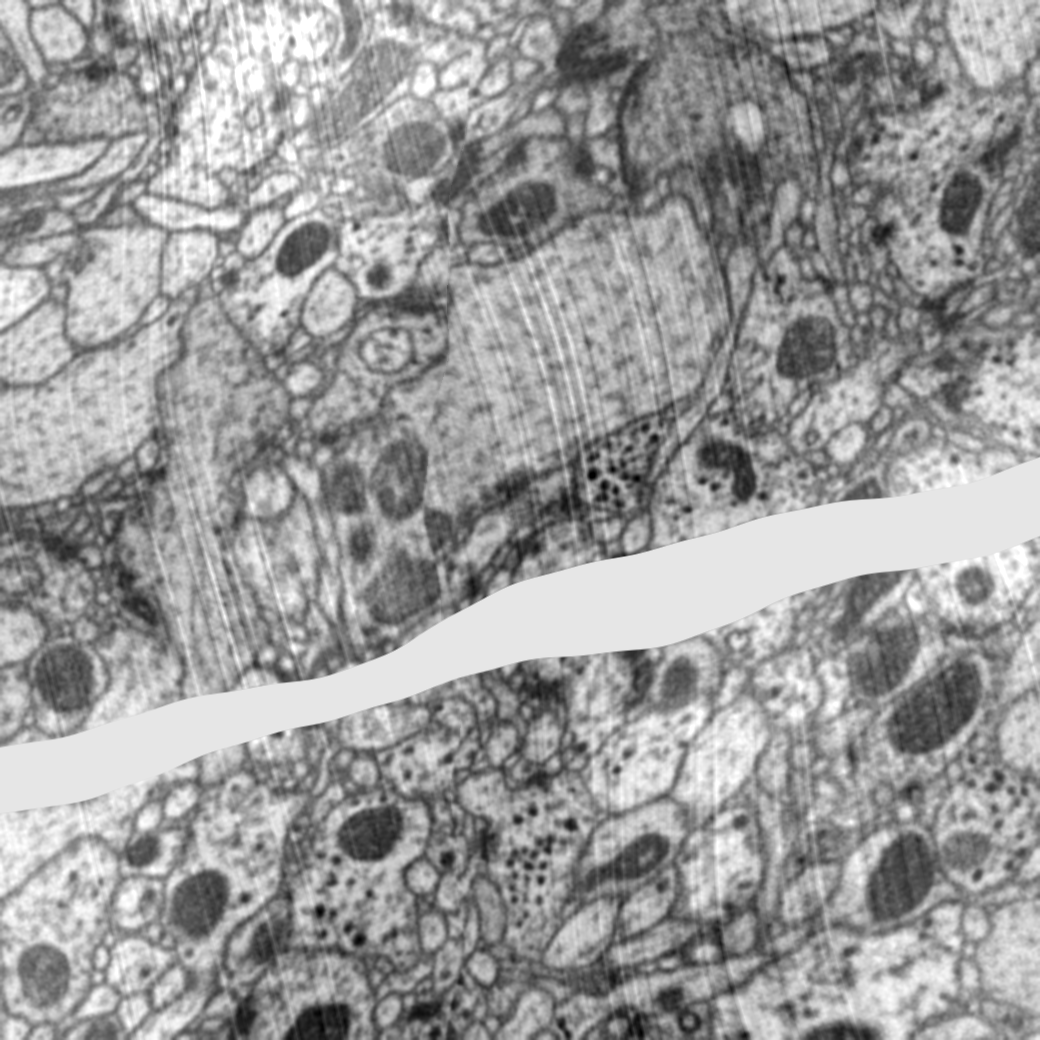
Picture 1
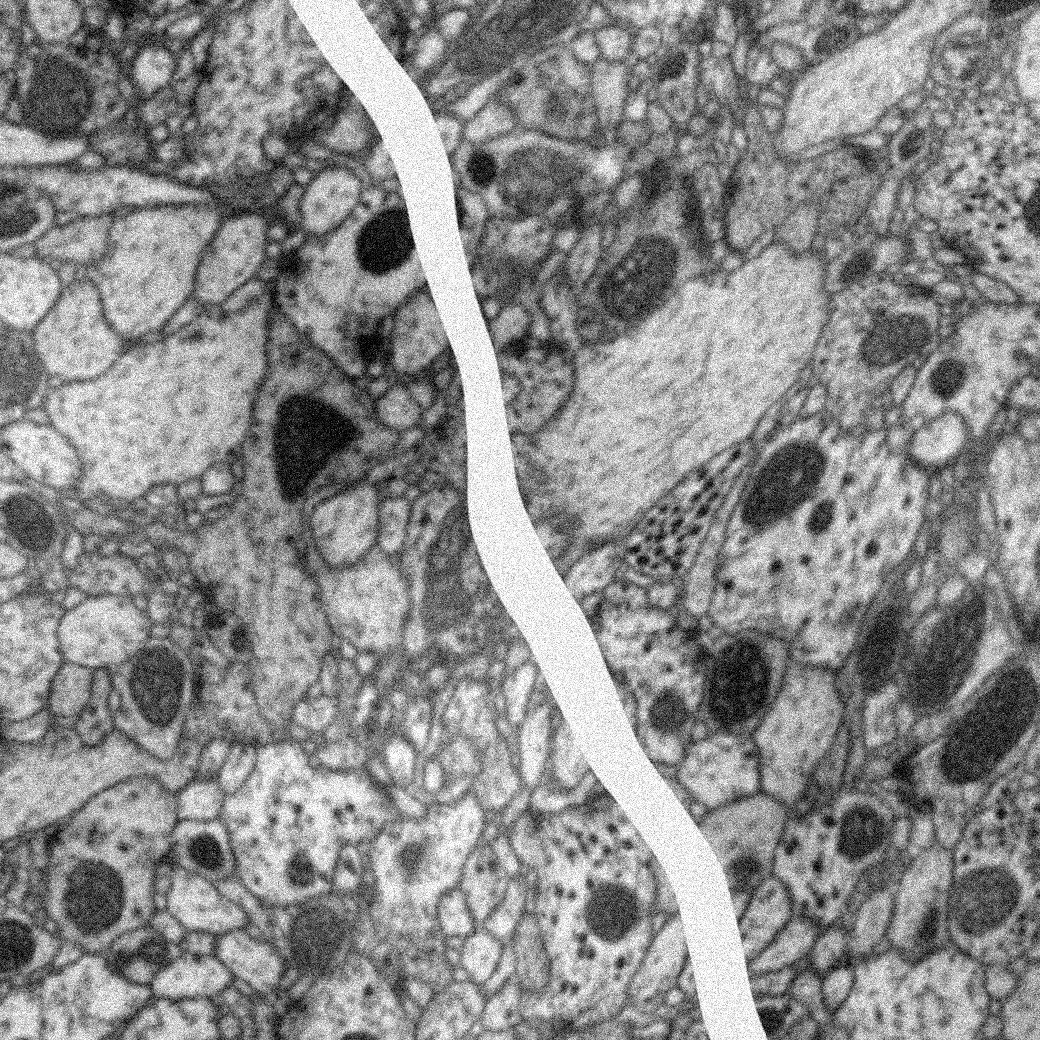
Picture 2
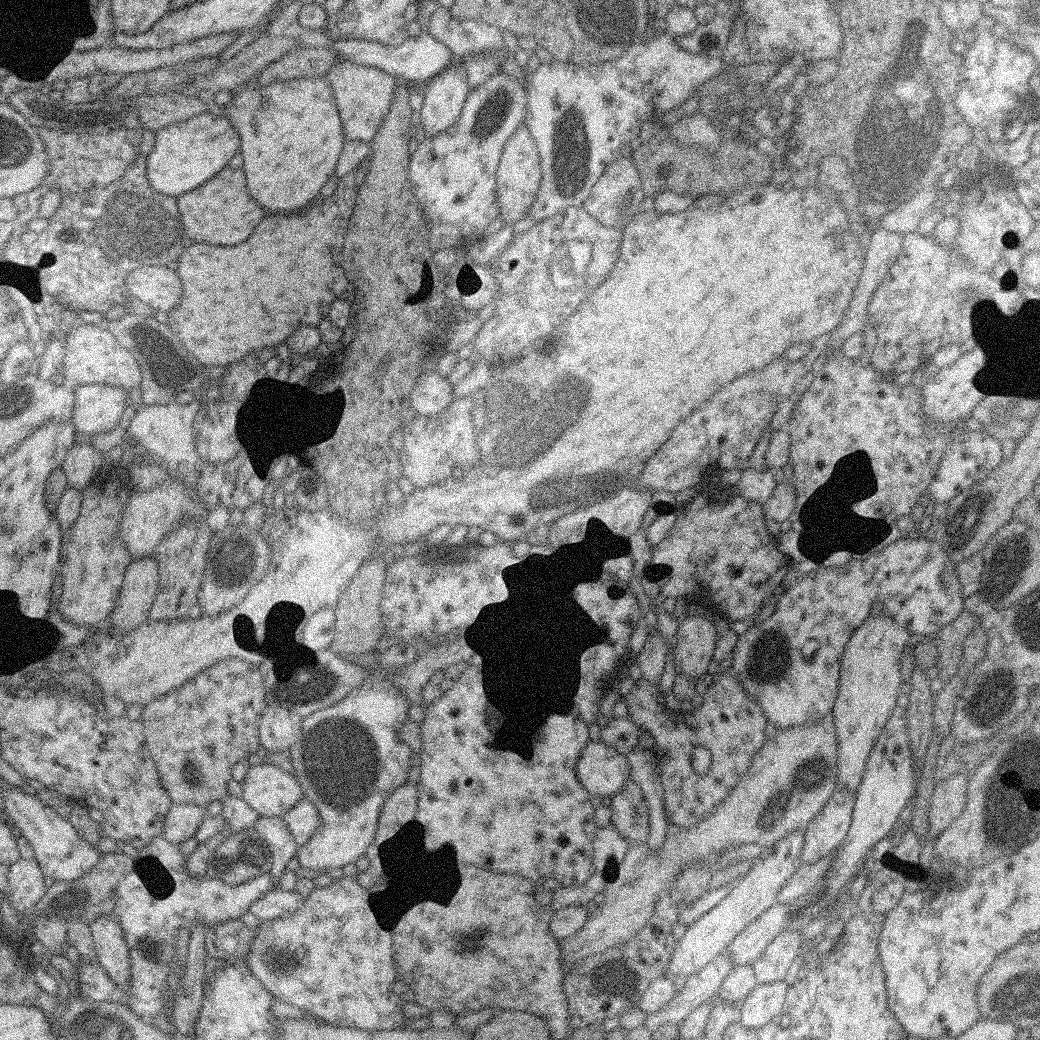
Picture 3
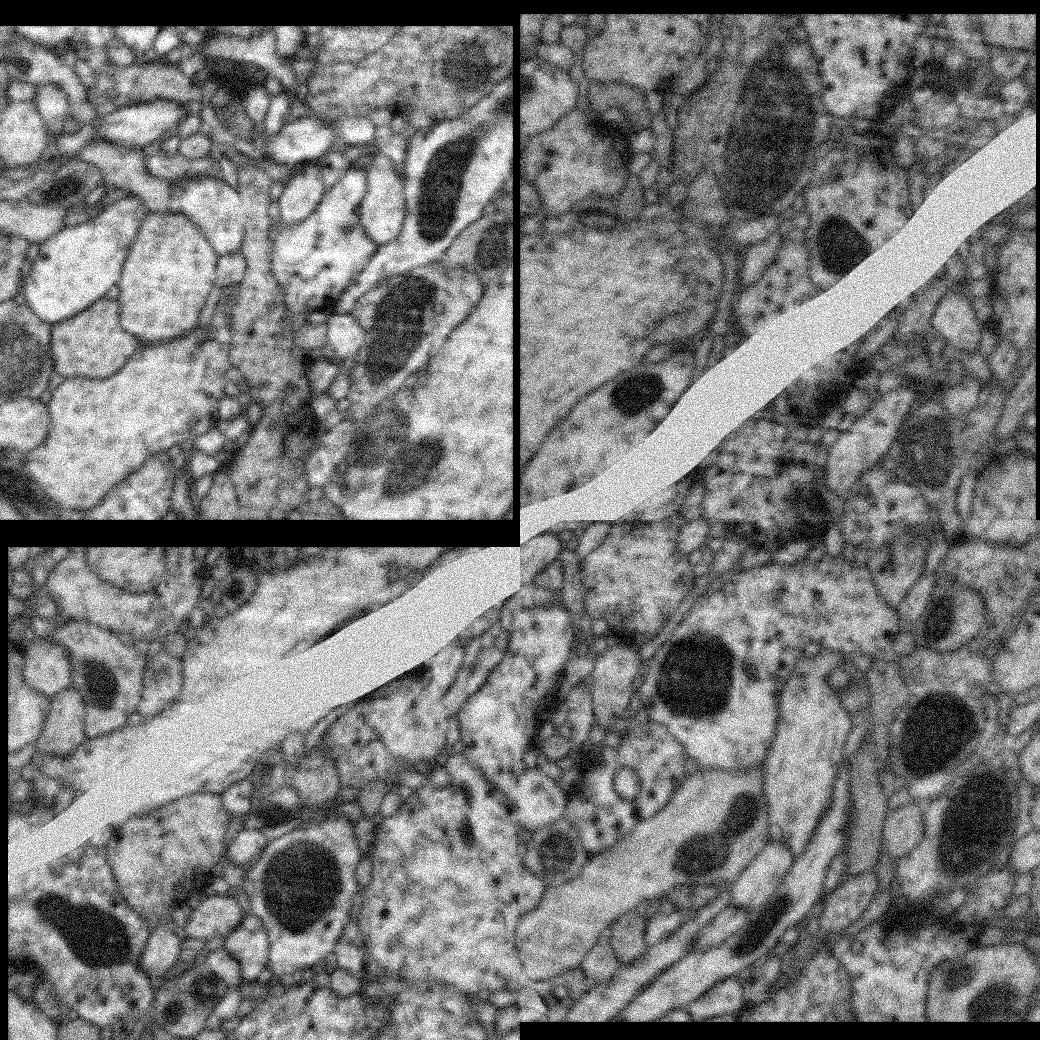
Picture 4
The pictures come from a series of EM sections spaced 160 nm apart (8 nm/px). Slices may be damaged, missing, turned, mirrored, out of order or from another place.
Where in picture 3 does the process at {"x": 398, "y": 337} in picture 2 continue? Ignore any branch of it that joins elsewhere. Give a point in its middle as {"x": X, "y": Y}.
{"x": 518, "y": 181}

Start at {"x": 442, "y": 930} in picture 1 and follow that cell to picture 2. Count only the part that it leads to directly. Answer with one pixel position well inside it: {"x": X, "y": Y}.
{"x": 481, "y": 954}

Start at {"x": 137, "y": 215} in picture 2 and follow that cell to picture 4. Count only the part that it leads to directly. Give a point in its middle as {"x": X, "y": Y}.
{"x": 170, "y": 270}

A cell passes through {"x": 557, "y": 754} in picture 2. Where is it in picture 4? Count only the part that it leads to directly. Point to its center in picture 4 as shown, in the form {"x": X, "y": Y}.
{"x": 612, "y": 688}

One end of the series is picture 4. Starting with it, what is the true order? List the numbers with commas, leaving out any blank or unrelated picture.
4, 3, 1, 2

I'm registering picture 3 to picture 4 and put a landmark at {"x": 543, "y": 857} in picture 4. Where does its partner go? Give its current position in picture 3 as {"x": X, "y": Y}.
{"x": 626, "y": 826}

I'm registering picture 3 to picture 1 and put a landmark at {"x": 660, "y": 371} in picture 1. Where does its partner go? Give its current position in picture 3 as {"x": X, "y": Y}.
{"x": 796, "y": 306}

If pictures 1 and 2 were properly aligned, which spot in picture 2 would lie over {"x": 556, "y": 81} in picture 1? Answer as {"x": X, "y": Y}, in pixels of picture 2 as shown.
{"x": 683, "y": 144}

